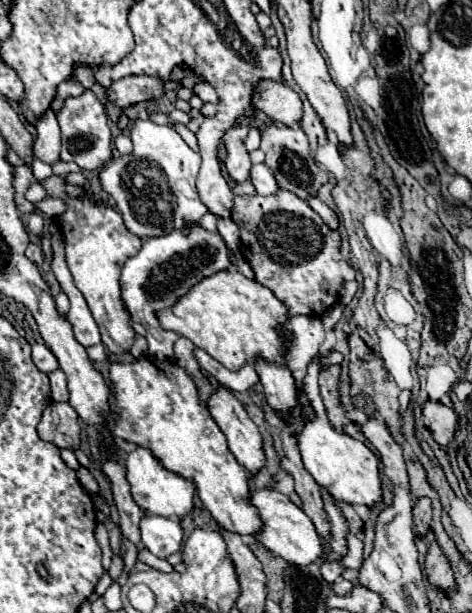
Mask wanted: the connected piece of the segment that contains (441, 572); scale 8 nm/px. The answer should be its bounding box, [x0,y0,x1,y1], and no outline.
[425,543,455,593]

